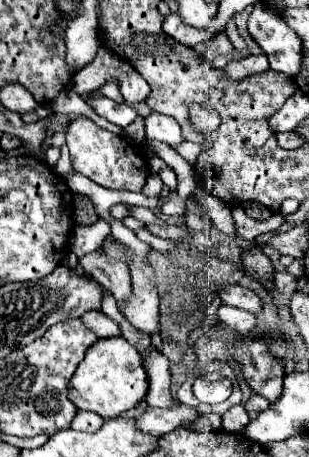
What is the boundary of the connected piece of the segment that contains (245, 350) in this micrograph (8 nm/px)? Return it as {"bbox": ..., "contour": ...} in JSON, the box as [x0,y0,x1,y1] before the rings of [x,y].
{"bbox":[231,336,285,402],"contour":[[[267,336],[255,340],[241,340],[231,348],[233,362],[239,364],[241,376],[249,388],[269,402],[275,402],[283,388],[285,364],[271,352],[271,342]]]}

